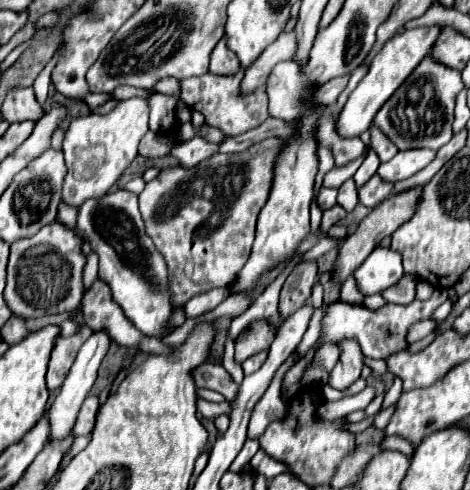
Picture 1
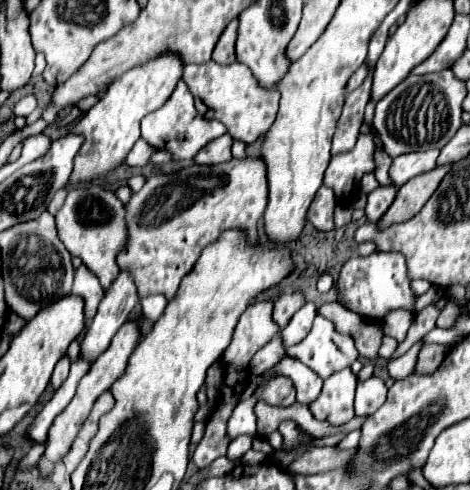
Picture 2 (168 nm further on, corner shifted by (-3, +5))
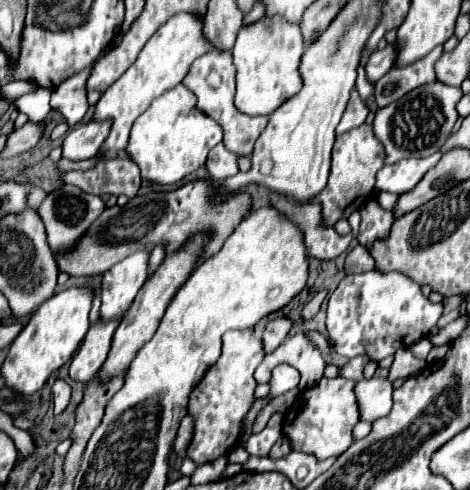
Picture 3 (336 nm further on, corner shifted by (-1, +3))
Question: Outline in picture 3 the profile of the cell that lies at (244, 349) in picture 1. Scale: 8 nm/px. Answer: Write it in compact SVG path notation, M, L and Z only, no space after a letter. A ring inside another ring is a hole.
M227 331L223 335L221 357L207 369L203 379L189 395L187 415L195 421L195 427L193 439L185 449L185 457L193 459L197 465L203 465L235 449L243 431L243 421L255 401L253 393L257 381L253 379L253 373L263 361L263 355L261 341L253 337L253 331Z

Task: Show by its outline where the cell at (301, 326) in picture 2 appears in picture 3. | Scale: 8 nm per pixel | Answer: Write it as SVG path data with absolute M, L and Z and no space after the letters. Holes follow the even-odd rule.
M321 289L319 293L315 293L315 297L303 309L303 319L311 319L319 311L319 307L321 307L321 303L323 303L325 297L327 297L327 289Z

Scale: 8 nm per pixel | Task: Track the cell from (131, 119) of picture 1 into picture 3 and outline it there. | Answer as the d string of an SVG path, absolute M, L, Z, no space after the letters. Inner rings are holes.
M177 13L175 17L171 17L147 41L137 61L101 95L99 103L95 105L95 119L113 119L111 133L101 149L109 153L123 151L125 143L129 141L129 131L133 121L151 105L153 99L157 99L161 93L179 85L187 75L191 63L203 53L207 53L209 49L211 49L211 43L205 39L201 17L193 13Z

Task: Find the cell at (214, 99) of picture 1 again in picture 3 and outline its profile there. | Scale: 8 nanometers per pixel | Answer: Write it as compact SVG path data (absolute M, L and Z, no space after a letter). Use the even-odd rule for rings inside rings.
M213 49L201 57L197 57L183 79L183 85L189 87L197 97L197 107L217 121L223 129L223 145L239 155L251 155L257 137L263 133L267 125L267 117L249 117L241 115L237 107L233 107L233 91L235 91L235 65L233 55L229 51Z

